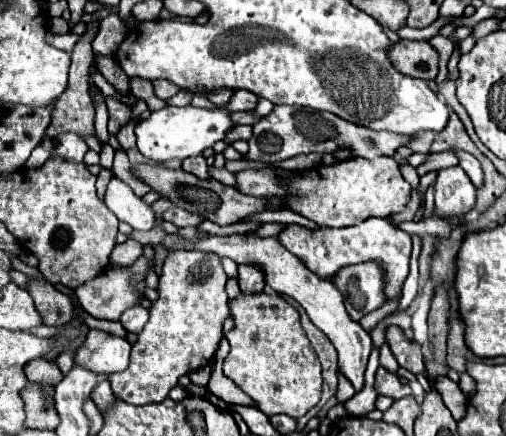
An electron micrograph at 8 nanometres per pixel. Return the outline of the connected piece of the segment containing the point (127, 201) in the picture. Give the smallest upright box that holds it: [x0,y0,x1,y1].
[105,178,155,230]

